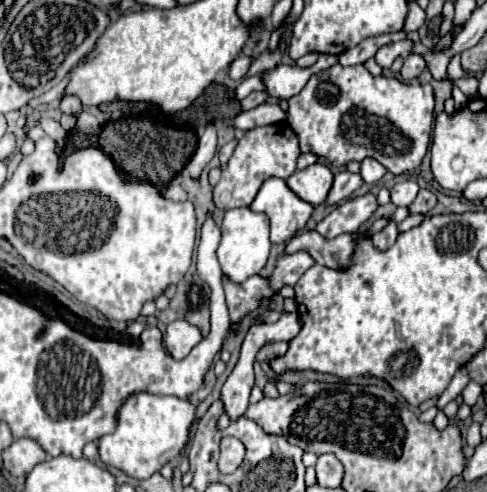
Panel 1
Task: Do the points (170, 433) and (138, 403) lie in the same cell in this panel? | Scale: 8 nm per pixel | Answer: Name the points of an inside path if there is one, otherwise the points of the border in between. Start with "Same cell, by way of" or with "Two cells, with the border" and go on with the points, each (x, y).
Same cell, by way of (150, 420)

